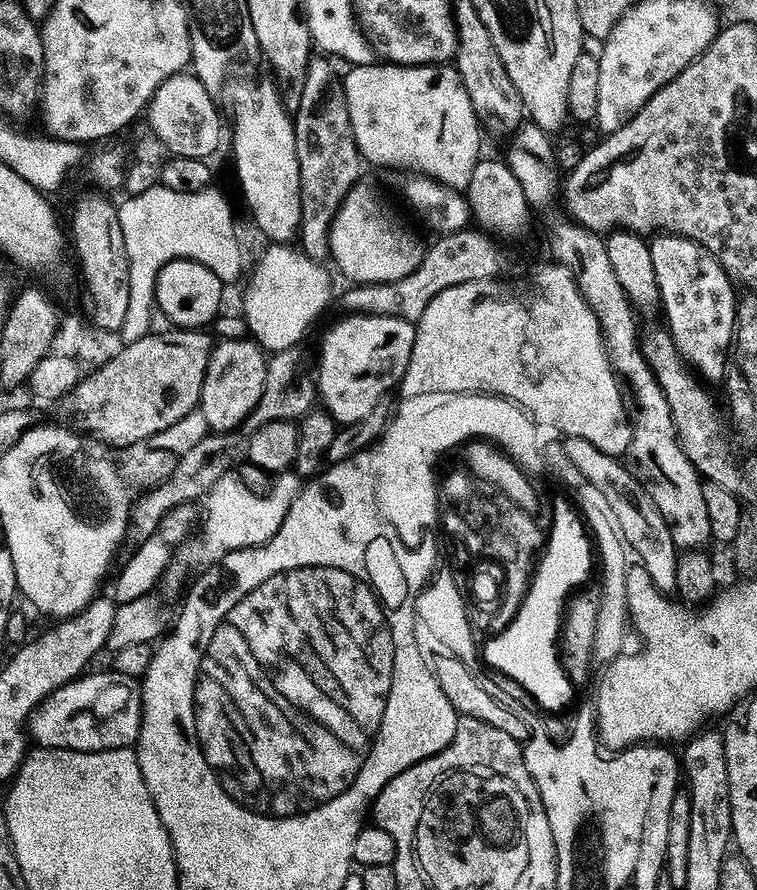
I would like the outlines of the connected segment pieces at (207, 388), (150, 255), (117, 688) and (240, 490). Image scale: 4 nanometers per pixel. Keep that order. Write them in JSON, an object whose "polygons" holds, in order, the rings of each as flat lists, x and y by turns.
{"polygons":[[[251,338,234,340,231,344,224,340,217,346,216,351,211,351,198,405,198,411,206,414,209,429,214,432,228,432,251,417,252,411,260,404,267,369,265,353]],[[155,186,146,190,140,195,129,195,125,204,122,203,118,208,118,215,120,218,120,233,124,239,126,246,126,254,128,255,128,269,130,270,130,306,126,306,126,318,122,322,118,336,124,344,130,342,138,342,138,338,149,335,152,324,152,312,154,313,154,289,156,287,156,275,160,273,160,268,164,264,168,264,172,260,193,260,202,266,206,266,216,277,225,282,236,280,240,276,240,244,236,241,236,224,232,221,232,208,228,205,228,200,220,192,215,192,215,187,209,186,203,191,198,192,175,192,163,186]],[[107,671,81,674,51,692,28,718,26,728,31,739,33,736,35,743,42,748,69,748,75,752,132,748,140,737,142,684,137,677]],[[285,470,275,477,272,489,265,496,259,496,246,481,240,476,235,476,235,471,223,472,208,490,206,499,203,501,204,508,208,513,203,513,204,524,204,548,213,558,219,558,225,552,235,552,237,548,255,548,258,544,265,544,282,526,290,506,296,501,296,496,302,487,302,480,295,471]]]}

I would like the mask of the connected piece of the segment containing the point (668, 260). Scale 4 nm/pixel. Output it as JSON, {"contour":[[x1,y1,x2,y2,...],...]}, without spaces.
{"contour":[[660,234,656,238,656,241,648,244,648,248,657,289,660,291,659,303,664,306,664,316,668,319,666,331,676,343,681,357,705,381,720,380,724,376,724,363,727,360,729,363,736,334,737,289,716,257,711,256,701,244,671,234]]}

